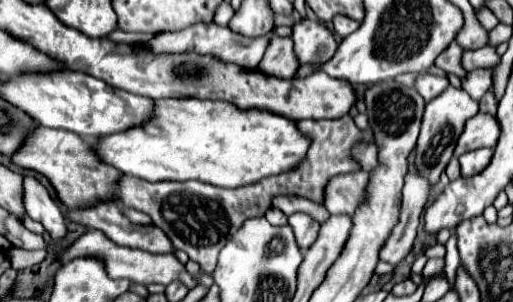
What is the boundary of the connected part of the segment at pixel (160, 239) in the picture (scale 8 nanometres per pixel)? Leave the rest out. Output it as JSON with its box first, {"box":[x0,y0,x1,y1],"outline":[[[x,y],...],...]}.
{"box":[67,203,175,253],"outline":[[[99,203],[99,207],[91,207],[91,211],[69,211],[67,219],[87,229],[103,231],[107,239],[121,247],[151,253],[175,253],[173,243],[163,231],[159,231],[159,227],[131,223],[117,203]]]}

